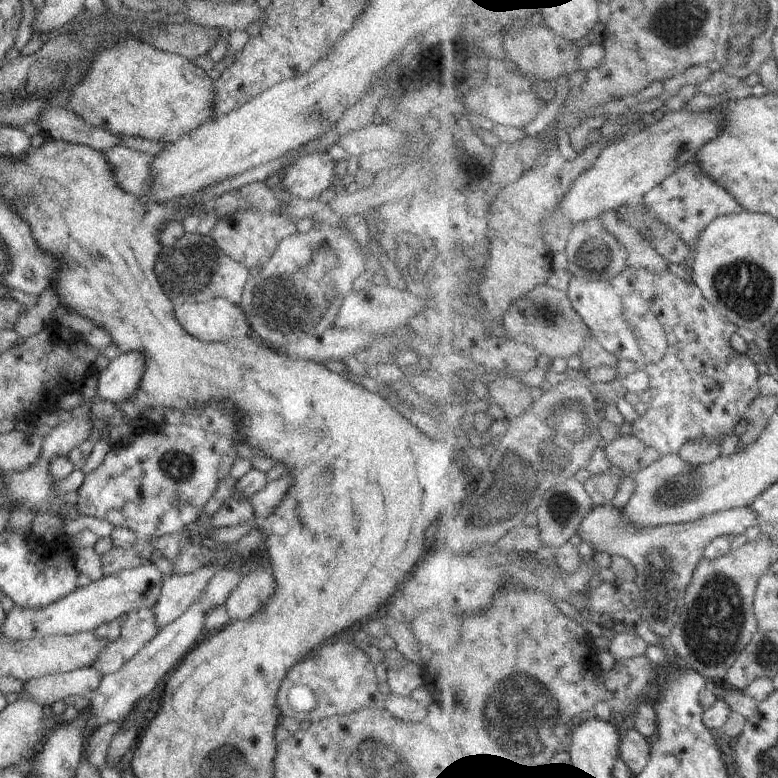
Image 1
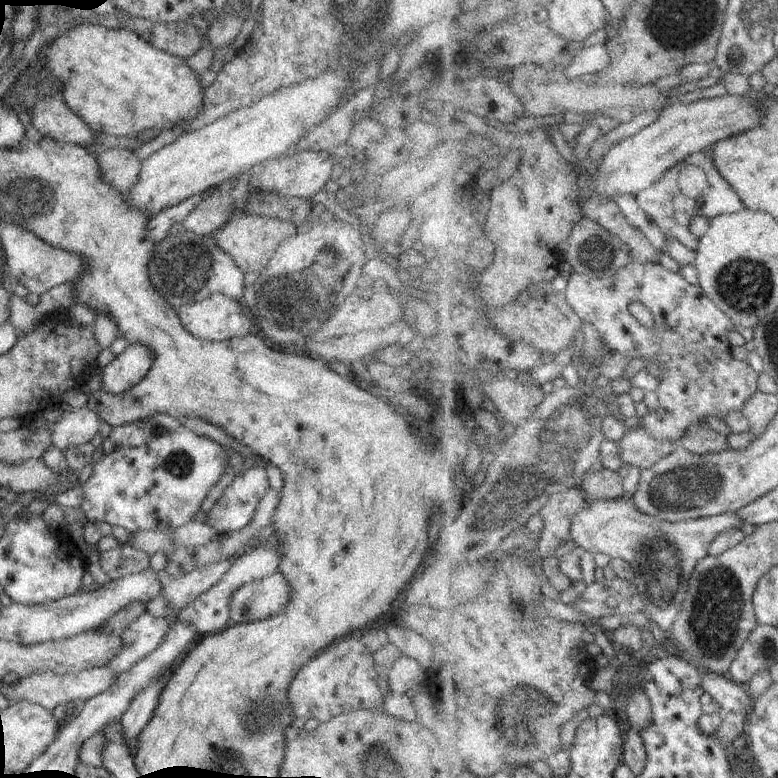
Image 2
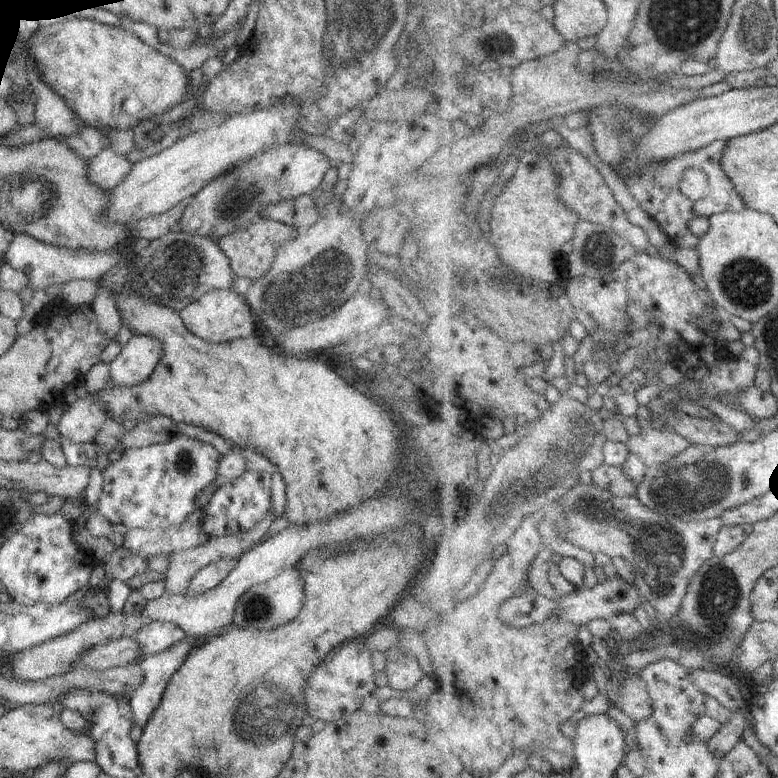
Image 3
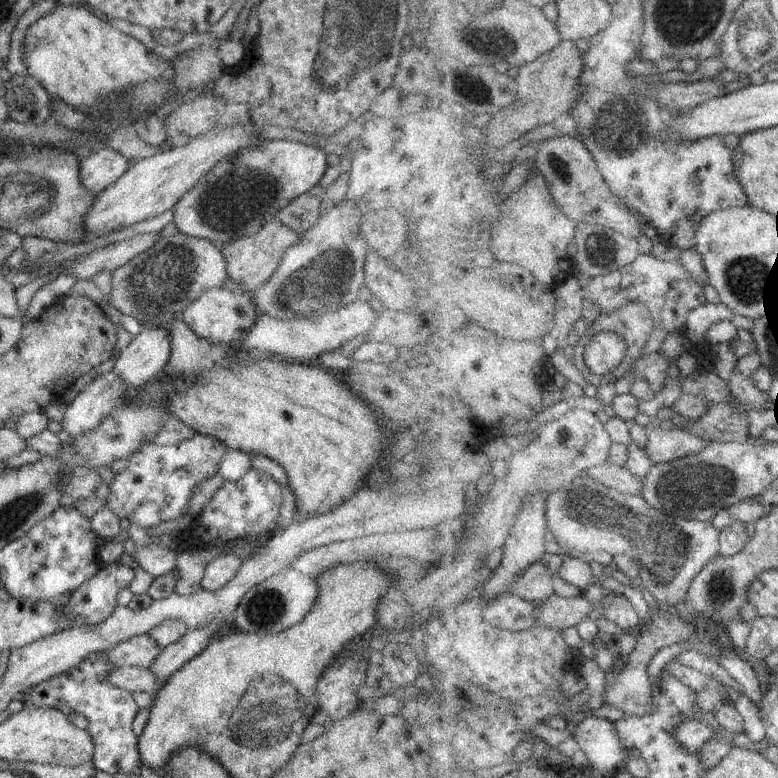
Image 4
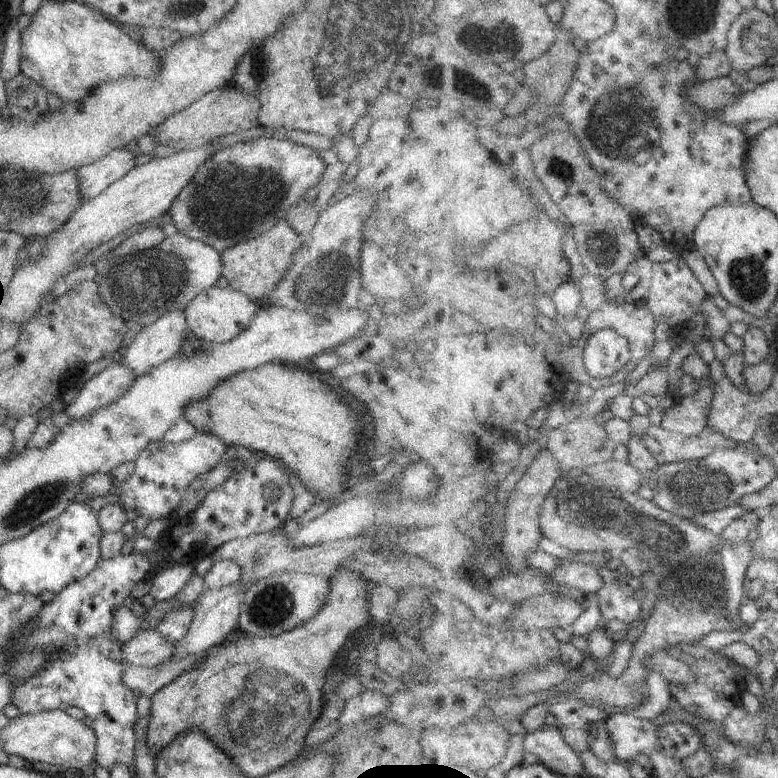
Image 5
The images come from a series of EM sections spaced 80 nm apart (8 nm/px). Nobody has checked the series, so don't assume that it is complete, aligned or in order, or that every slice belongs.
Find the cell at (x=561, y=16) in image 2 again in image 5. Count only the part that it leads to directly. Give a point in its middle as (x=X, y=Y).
(x=588, y=16)

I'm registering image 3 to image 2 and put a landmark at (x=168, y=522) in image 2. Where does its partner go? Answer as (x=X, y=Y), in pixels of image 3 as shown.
(x=168, y=522)

